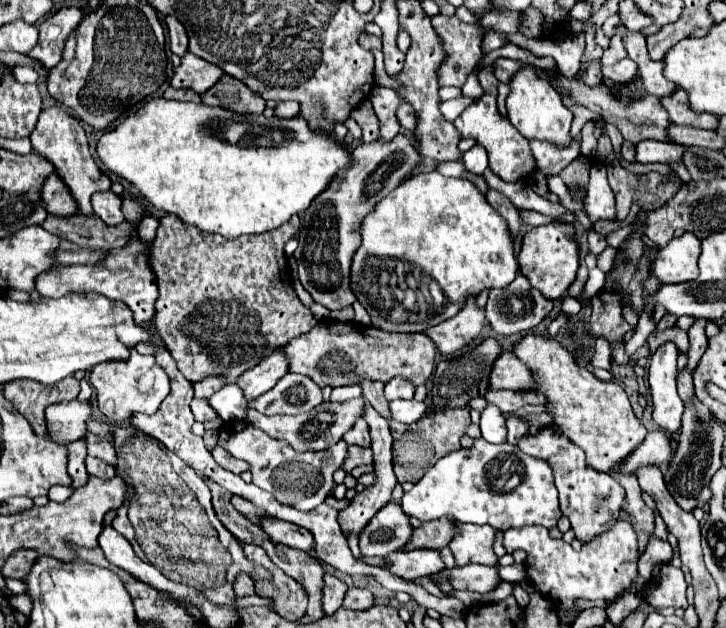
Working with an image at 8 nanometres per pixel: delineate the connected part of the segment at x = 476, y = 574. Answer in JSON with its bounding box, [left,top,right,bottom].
[432,565,502,593]

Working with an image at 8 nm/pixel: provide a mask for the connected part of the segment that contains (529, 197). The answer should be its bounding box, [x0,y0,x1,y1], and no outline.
[483,168,570,217]

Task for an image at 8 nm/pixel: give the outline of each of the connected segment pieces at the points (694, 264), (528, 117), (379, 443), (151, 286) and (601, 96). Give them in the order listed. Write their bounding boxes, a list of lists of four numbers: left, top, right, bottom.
[[654,233,700,283],[506,67,572,145],[340,403,396,533],[76,235,158,323],[558,73,674,145]]

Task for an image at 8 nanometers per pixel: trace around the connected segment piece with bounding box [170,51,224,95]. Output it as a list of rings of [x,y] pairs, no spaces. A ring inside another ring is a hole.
[[[190,51],[182,57],[180,67],[174,71],[174,77],[170,81],[170,85],[174,89],[192,89],[198,95],[202,95],[204,91],[208,91],[224,73],[220,73],[220,69],[216,69],[216,65],[208,65],[208,61],[200,61],[200,57],[192,55]]]

